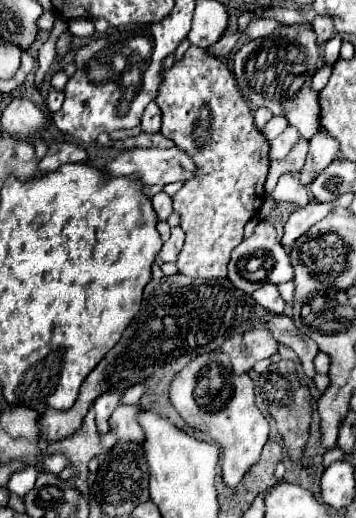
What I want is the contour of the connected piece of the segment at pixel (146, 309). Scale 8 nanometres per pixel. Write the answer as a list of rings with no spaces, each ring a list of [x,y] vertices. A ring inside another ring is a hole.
[[[183,275],[151,279],[145,287],[139,313],[125,329],[121,341],[83,381],[77,403],[67,411],[47,411],[43,417],[39,417],[41,437],[49,443],[55,443],[57,439],[73,435],[81,427],[83,417],[87,415],[93,401],[103,393],[103,383],[105,391],[111,391],[113,387],[115,391],[125,391],[131,385],[143,383],[161,365],[181,355],[195,357],[205,351],[215,351],[221,347],[221,343],[225,343],[229,335],[233,335],[233,331],[247,331],[253,325],[261,325],[265,319],[273,319],[269,329],[273,331],[273,335],[277,335],[281,345],[287,345],[297,353],[307,377],[313,379],[317,373],[313,367],[313,359],[319,353],[317,343],[313,343],[309,335],[301,333],[291,317],[265,311],[261,305],[253,303],[251,295],[233,287],[229,279],[189,279]]]

